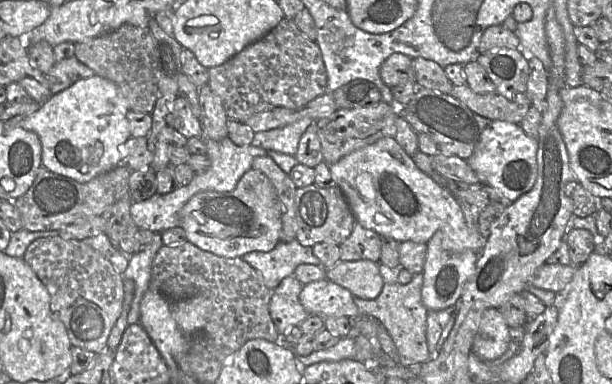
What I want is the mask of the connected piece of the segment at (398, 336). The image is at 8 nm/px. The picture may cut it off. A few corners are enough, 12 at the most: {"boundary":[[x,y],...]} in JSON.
{"boundary":[[423,275],[384,283],[375,299],[353,298],[385,326],[399,364],[430,357]]}

